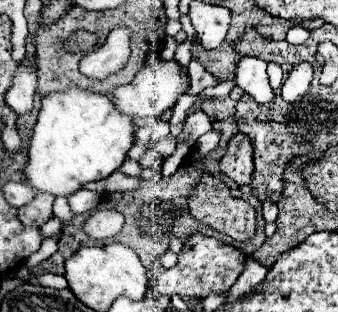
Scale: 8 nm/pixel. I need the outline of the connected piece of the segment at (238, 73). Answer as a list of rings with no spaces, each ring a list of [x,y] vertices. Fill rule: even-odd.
[[[241,58],[235,68],[235,82],[259,104],[269,104],[275,98],[273,88],[267,80],[267,62],[259,58]]]

